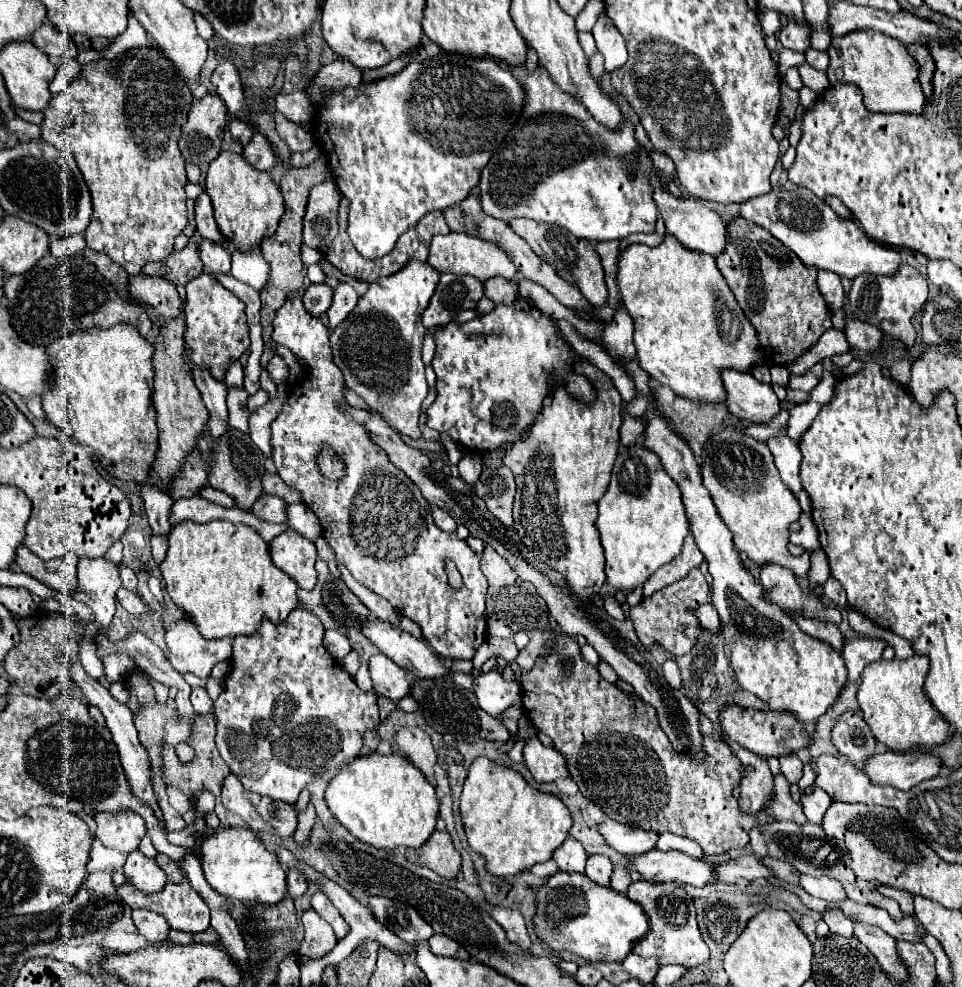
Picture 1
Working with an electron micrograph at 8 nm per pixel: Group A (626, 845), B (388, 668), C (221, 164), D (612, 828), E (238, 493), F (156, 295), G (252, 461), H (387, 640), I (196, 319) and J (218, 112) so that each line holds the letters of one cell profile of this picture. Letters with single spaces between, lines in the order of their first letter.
A D
B
C
E G
F
H
I
J

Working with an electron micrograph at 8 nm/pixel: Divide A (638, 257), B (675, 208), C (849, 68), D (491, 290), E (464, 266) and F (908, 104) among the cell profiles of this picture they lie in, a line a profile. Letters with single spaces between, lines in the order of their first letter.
A
B
C F
D
E

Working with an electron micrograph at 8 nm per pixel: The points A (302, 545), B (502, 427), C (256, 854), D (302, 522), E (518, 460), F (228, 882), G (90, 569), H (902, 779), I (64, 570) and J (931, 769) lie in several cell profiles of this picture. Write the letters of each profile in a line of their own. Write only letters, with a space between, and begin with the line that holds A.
A
B
C F
D
E
G
H J
I

